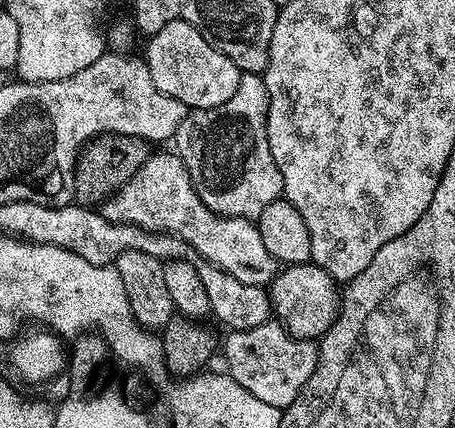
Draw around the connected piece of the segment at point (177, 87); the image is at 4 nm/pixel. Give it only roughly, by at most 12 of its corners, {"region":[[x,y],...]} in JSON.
{"region":[[187,21],[143,58],[155,89],[186,109],[223,105],[241,70]]}

